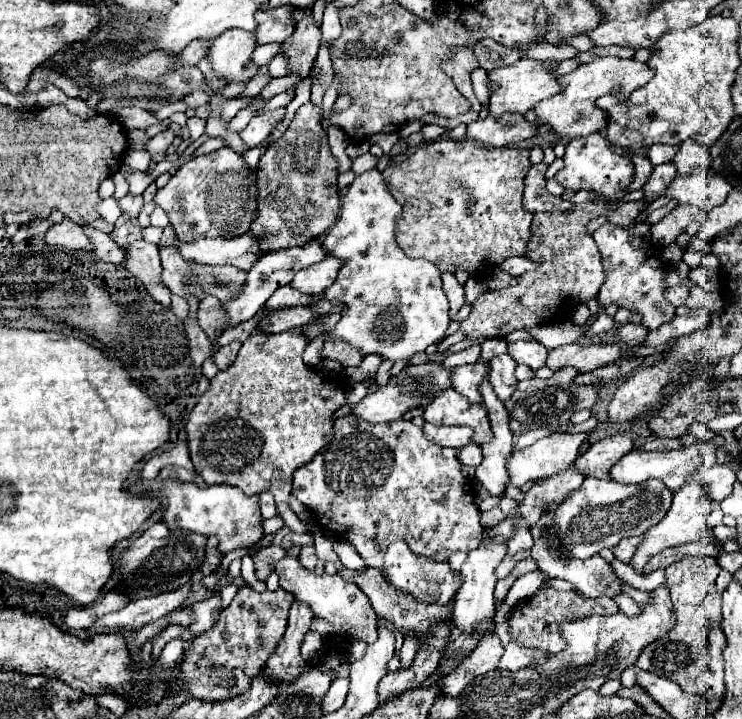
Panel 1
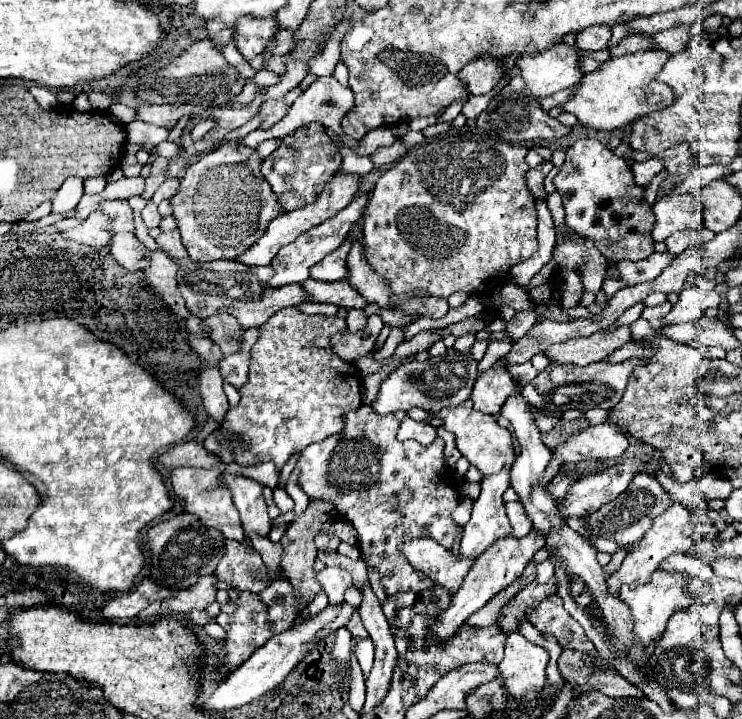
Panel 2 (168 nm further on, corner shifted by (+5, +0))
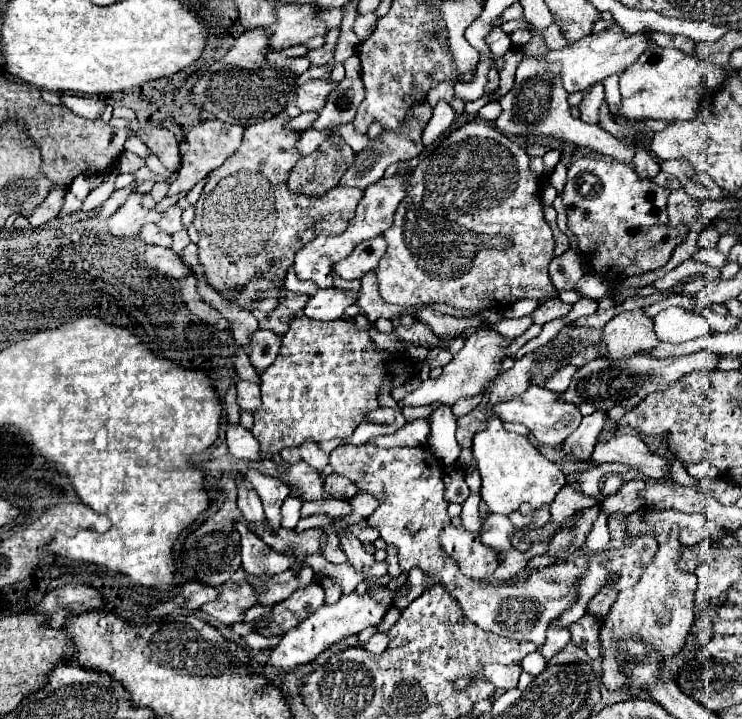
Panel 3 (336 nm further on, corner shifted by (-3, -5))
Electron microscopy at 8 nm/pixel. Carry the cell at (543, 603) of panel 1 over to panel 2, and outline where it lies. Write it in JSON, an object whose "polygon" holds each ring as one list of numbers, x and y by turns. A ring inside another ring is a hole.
{"polygon":[[557,594,541,602,541,606,533,614,529,614,529,618,539,632,553,634,563,648,579,650,587,654,595,650,589,638,585,636,583,628,565,612,563,600]]}

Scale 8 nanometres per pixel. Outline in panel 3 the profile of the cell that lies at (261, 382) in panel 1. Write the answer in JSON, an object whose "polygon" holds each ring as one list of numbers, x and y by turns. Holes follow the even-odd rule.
{"polygon":[[299,317,289,323,289,331,283,335,277,359,261,373,261,407,253,413,253,437,261,445,263,455,277,455,285,447,299,447,305,441,325,441,325,439,347,439,353,435,355,427,365,421,365,413,377,409,377,391,383,377,389,389,403,383,401,373,411,369,411,361,405,353,387,355,377,351,369,333,357,329,353,321,315,321,309,317]]}

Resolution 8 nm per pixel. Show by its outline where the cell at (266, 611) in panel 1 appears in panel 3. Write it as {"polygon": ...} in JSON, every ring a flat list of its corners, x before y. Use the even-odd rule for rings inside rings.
{"polygon":[[313,583,305,589,299,589,293,593,293,597,277,603,271,611,261,615,259,619,265,621,265,627,255,629,259,635,271,637,271,635,285,635,289,629,295,629,303,619,307,619,311,613,315,613,325,601,323,587,319,583]]}

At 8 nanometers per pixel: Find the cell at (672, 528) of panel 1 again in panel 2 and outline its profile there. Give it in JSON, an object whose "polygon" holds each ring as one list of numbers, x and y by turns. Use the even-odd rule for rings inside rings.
{"polygon":[[675,502,675,504,669,506,661,516,657,516,657,518,653,520,651,530,649,530,649,532,645,534,645,538,641,540,639,548,635,548,635,550,623,560,621,568,607,580,609,592,613,592,613,596,619,596,619,590,621,590,623,584,627,584,629,588,637,588,637,586,641,586,641,584,647,584,647,582,649,582,649,576,659,568,659,564,661,564,667,556,689,552,691,546,693,546,693,540,683,536,683,526,685,526,687,522,691,522,691,512,689,512,683,504,679,504,679,502]]}

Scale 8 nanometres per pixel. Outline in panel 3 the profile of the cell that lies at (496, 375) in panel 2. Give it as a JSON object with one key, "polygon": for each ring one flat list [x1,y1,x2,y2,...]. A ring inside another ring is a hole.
{"polygon":[[531,385,521,397,517,397,513,401,503,401,503,403,493,405,493,413,501,421,513,421,513,423,525,425,541,445,561,445,565,441,565,437,581,423,581,413,575,405,559,403,557,393,541,389,537,385]]}

